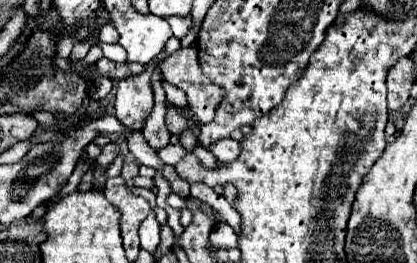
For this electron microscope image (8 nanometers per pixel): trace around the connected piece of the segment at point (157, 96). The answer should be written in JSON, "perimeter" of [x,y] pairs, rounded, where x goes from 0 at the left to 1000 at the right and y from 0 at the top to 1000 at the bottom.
{"perimeter":[[[386,202],[376,221],[374,251],[362,289],[362,319],[369,350],[369,403],[341,502],[355,548],[374,574],[408,544],[410,510],[403,502],[396,475],[396,399],[400,376],[386,323],[388,289],[381,259],[386,236],[408,209],[408,202]]]}

